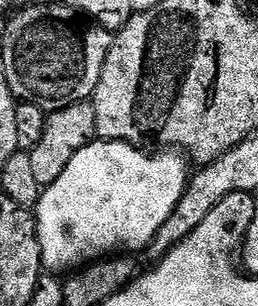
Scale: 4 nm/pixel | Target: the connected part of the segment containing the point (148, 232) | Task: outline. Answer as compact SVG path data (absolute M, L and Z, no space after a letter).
M100 138L70 158L70 166L62 170L62 178L43 189L40 203L34 209L36 237L40 240L40 262L49 273L68 274L98 260L117 254L143 253L147 249L158 230L162 230L162 222L170 218L174 206L182 198L190 175L183 155L172 150L160 151L164 152L147 156L139 152L132 142Z

